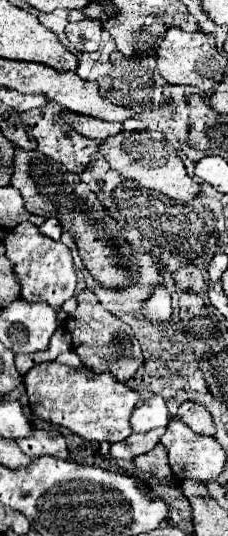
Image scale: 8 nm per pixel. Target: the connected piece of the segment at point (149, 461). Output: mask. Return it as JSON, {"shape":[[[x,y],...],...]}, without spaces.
{"shape":[[[161,443],[155,449],[151,449],[149,453],[143,453],[139,457],[135,457],[133,461],[135,461],[137,469],[141,469],[145,473],[153,473],[159,479],[175,481],[175,479],[171,479],[171,469],[167,467],[167,451]]]}

